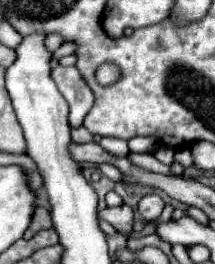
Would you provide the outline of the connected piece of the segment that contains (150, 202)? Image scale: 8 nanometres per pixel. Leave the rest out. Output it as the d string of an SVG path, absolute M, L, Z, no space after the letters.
M156 193L142 197L142 201L140 201L140 205L138 205L138 211L140 211L140 215L142 215L146 221L156 221L156 219L160 217L162 209L164 209L164 201L162 201L162 197L156 195Z

